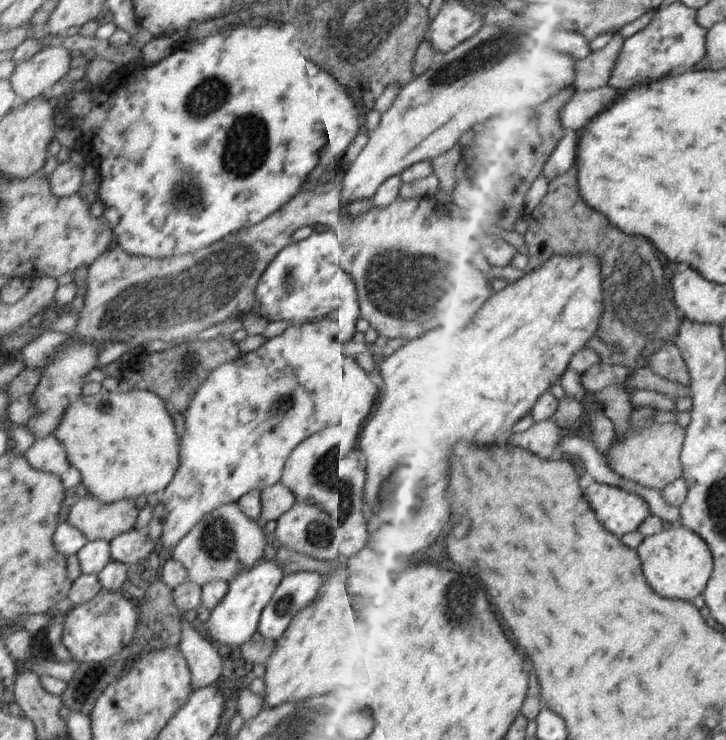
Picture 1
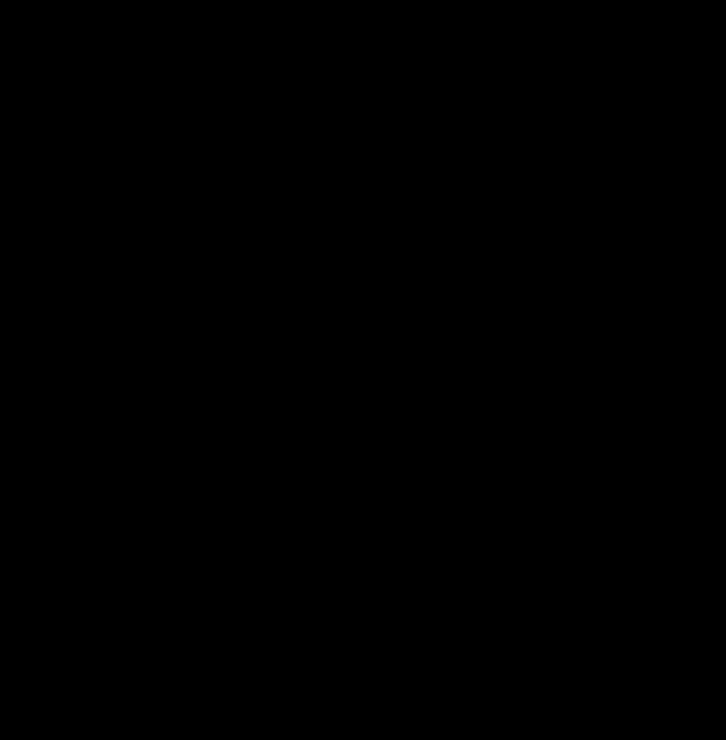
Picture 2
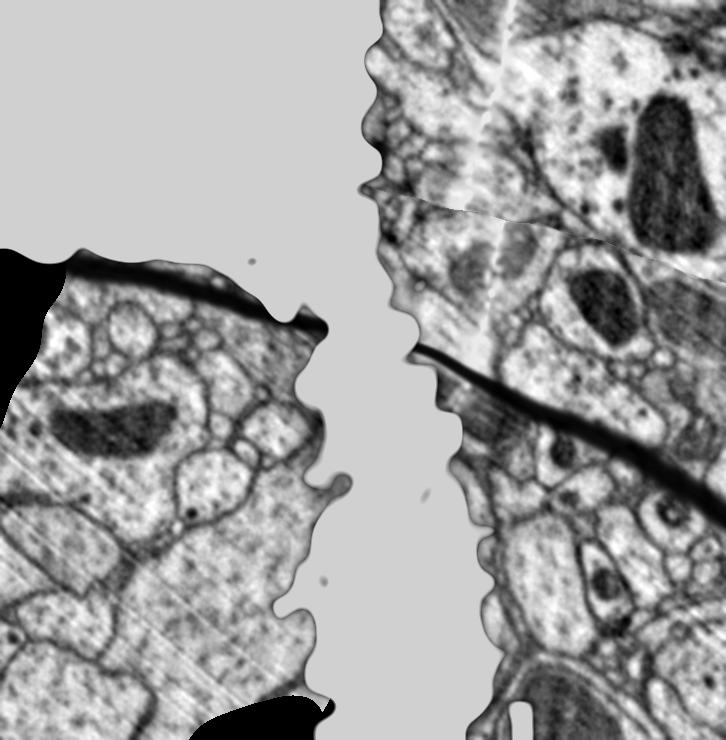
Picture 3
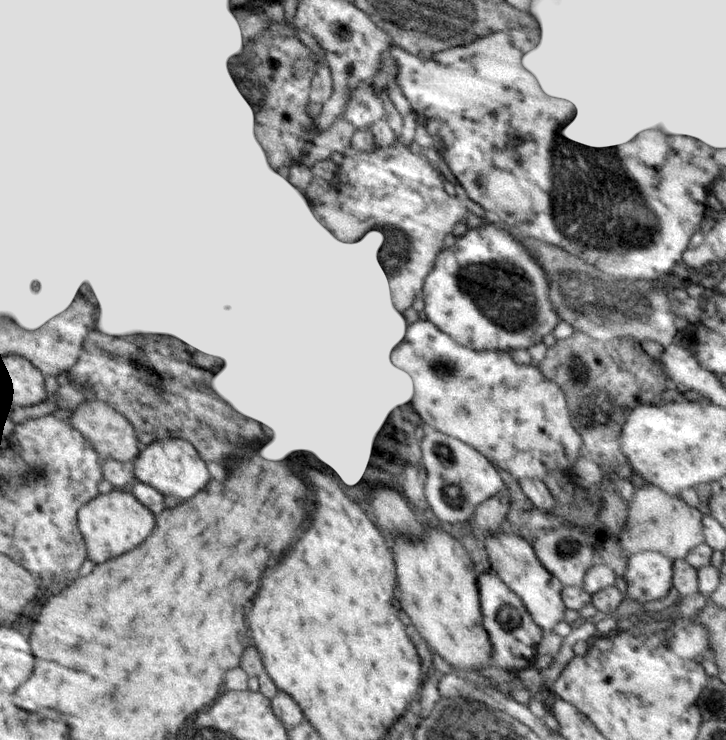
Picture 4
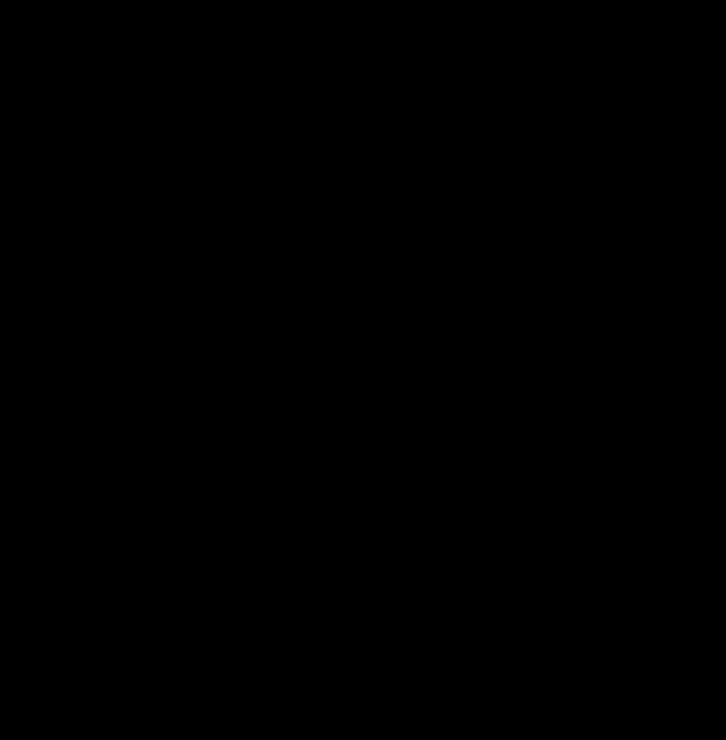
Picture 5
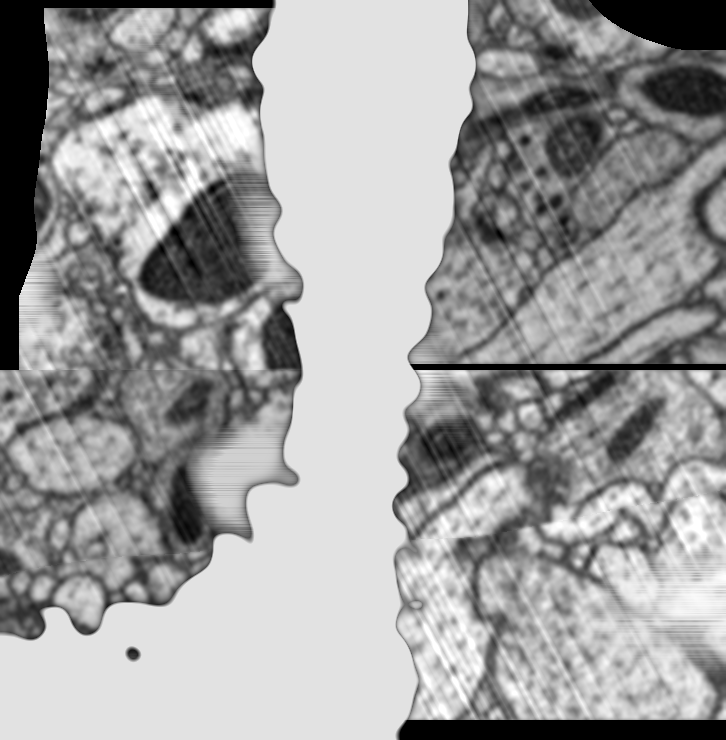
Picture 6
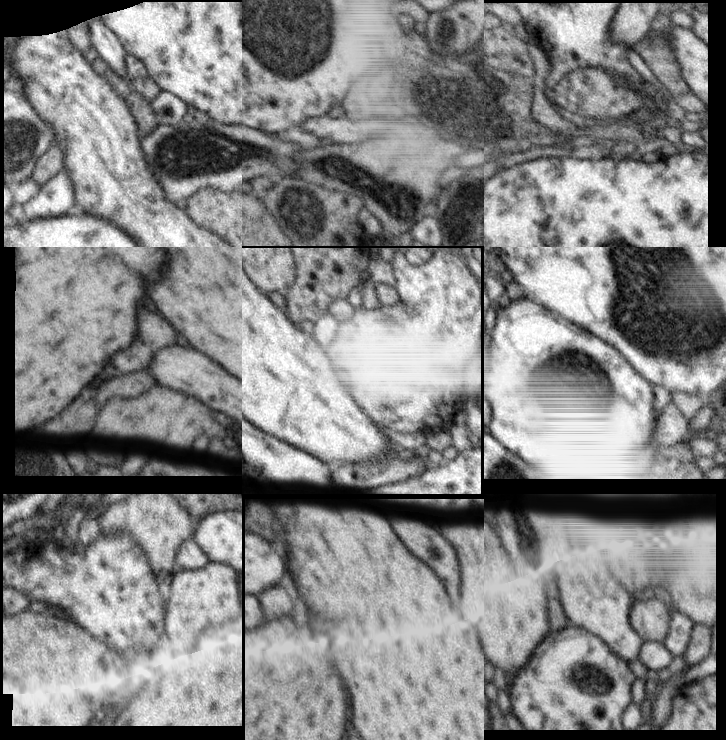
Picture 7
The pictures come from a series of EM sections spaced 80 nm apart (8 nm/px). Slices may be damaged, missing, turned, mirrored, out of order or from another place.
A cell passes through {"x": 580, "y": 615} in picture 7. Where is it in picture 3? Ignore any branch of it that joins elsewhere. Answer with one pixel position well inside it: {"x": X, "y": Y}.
{"x": 643, "y": 567}

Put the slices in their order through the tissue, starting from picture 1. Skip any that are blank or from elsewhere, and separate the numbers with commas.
1, 3, 4, 6, 7

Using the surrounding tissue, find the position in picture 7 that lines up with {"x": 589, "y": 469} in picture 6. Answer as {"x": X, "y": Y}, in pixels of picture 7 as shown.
{"x": 269, "y": 513}

